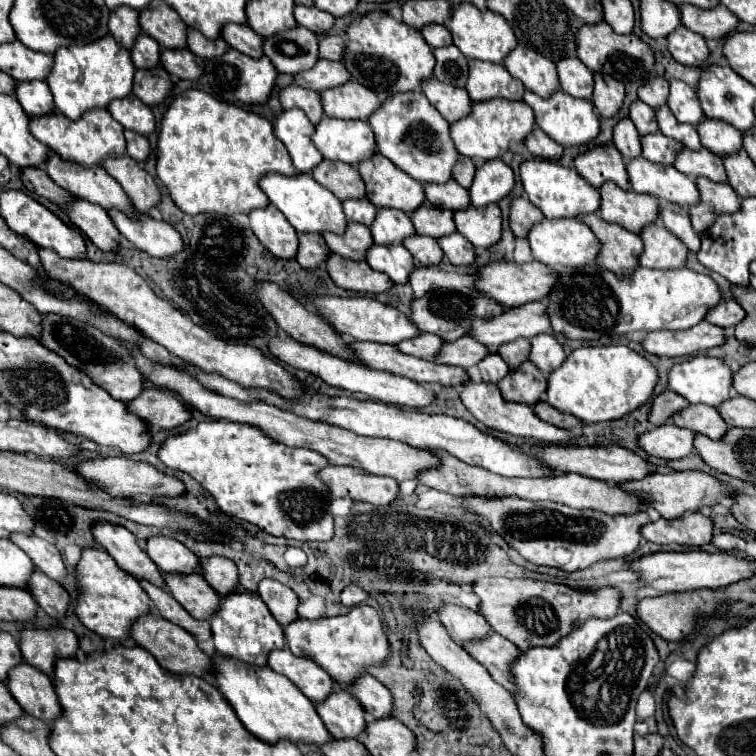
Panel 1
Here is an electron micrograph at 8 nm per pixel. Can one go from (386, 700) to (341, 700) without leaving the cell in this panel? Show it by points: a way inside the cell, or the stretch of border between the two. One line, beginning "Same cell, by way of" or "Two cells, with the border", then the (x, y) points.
Two cells, with the border (347, 688), (365, 709), (366, 717), (369, 721)

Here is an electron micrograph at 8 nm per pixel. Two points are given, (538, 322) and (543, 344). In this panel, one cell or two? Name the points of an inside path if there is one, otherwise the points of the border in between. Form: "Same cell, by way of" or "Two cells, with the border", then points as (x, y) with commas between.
Two cells, with the border (531, 341), (535, 336), (539, 336), (539, 334), (551, 334), (551, 336), (554, 336), (562, 345), (564, 345)

